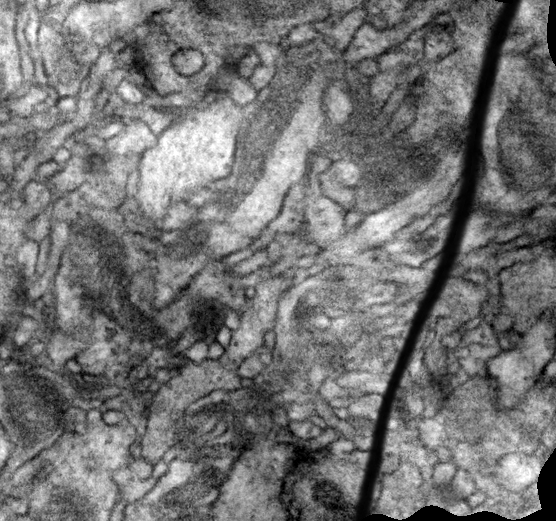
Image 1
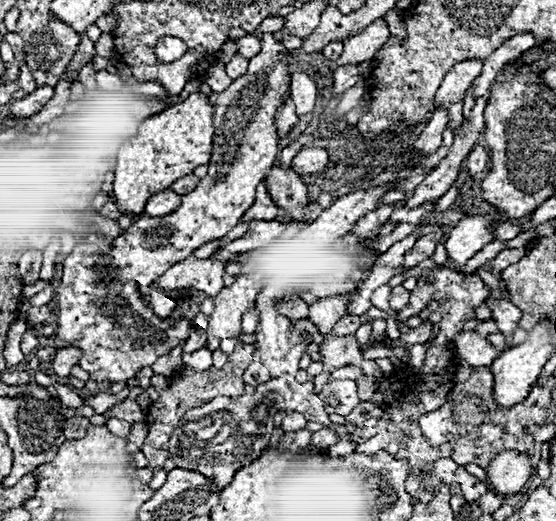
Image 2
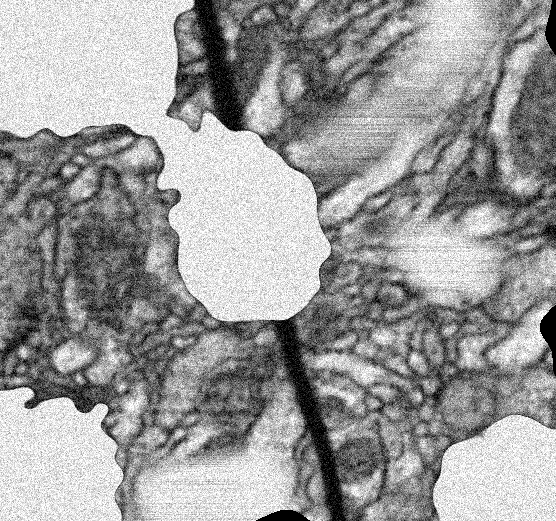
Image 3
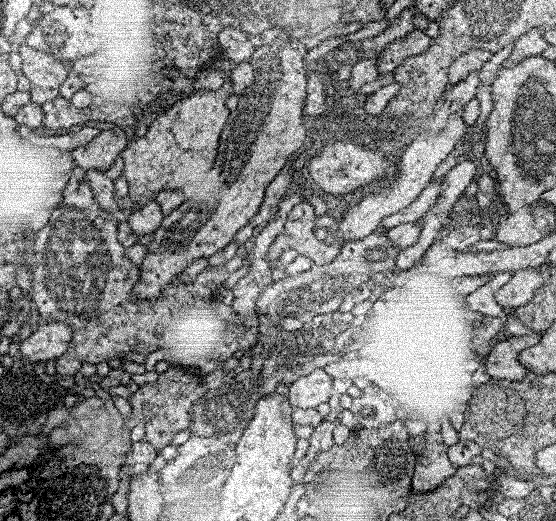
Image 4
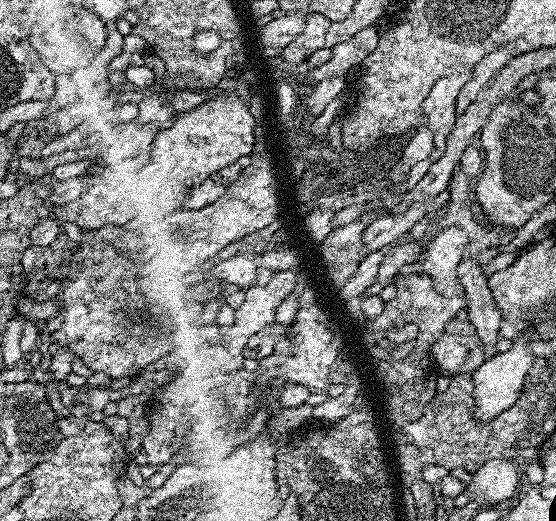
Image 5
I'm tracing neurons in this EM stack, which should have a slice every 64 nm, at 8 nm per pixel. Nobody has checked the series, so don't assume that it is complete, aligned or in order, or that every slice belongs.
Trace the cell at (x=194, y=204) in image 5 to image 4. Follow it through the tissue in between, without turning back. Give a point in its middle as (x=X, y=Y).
(x=146, y=220)

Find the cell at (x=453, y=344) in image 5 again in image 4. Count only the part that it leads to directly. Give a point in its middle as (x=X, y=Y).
(x=504, y=364)

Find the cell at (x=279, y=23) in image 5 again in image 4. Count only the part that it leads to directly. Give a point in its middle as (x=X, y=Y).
(x=322, y=20)

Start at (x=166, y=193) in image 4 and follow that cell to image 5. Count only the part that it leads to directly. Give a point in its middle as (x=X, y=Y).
(x=232, y=175)

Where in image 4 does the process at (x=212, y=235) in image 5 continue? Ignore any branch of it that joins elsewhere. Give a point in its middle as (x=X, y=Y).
(x=267, y=127)

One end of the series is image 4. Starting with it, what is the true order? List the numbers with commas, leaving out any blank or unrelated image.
4, 3, 1, 2, 5

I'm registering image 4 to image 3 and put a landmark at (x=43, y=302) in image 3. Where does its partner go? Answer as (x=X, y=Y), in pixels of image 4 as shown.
(x=14, y=294)

